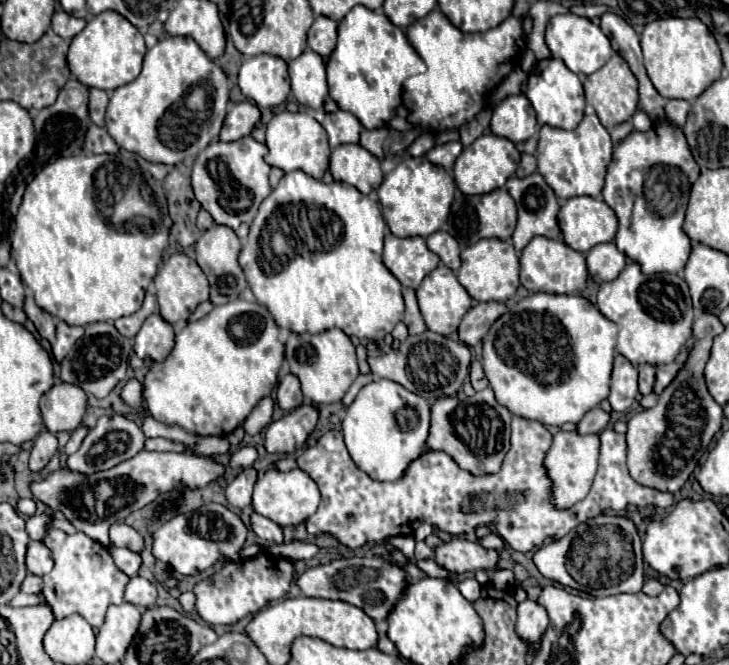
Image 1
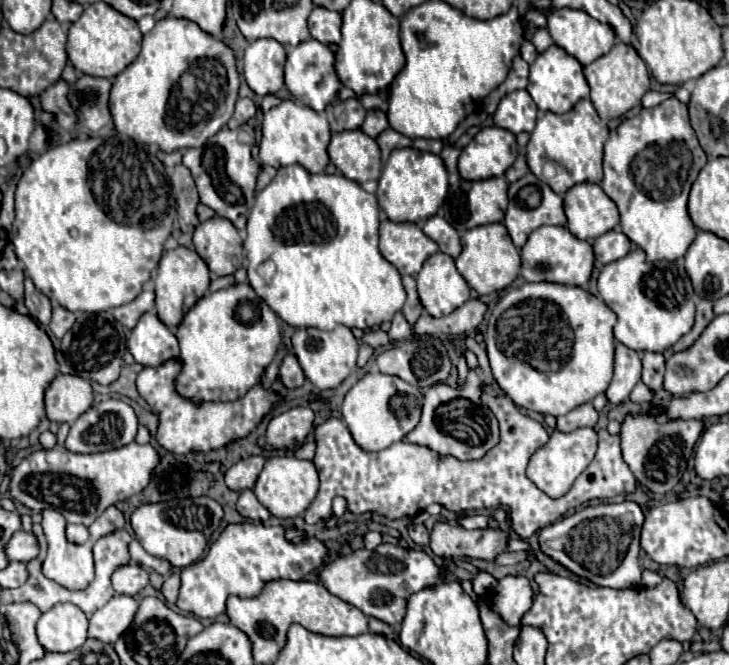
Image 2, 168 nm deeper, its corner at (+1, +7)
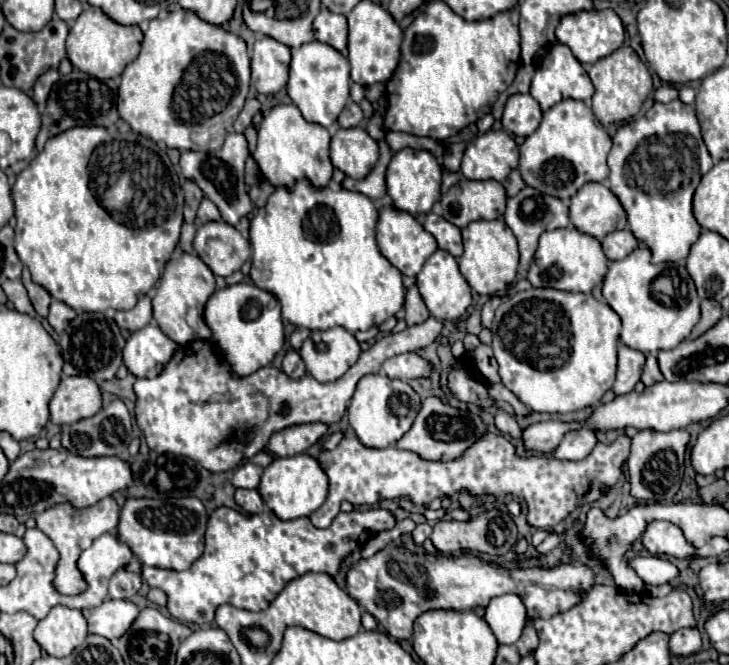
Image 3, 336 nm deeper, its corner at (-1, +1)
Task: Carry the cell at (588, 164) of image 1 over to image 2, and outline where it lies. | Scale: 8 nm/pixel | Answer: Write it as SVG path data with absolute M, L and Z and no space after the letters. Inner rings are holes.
M588 98L580 100L566 114L546 112L538 118L536 128L528 142L528 166L538 180L550 184L560 196L576 184L602 180L602 146L608 140L608 128L600 124L600 118Z

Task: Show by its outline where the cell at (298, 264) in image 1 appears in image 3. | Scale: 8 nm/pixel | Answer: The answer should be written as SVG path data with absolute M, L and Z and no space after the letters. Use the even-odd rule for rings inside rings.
M308 180L296 182L292 192L276 188L268 204L254 214L250 224L250 244L254 250L250 276L258 288L268 290L278 298L282 318L300 328L328 330L342 326L348 332L358 332L380 326L404 304L405 287L400 270L396 270L378 250L374 238L376 220L378 210L372 200L360 192L346 188L316 190ZM262 270L270 274L268 280L264 280Z

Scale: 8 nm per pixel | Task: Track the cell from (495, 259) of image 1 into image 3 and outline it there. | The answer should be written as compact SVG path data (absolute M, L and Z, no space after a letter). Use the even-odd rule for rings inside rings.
M502 218L470 222L466 228L462 228L462 238L464 254L458 258L458 264L462 276L472 286L472 290L486 296L504 292L516 280L518 274L518 244L506 222Z

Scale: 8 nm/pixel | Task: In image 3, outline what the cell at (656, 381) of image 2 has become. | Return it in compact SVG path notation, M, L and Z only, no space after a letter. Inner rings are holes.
M646 354L646 366L644 366L644 372L642 372L642 382L644 382L644 386L662 382L662 380L664 380L664 376L660 374L656 356L654 356L654 354Z

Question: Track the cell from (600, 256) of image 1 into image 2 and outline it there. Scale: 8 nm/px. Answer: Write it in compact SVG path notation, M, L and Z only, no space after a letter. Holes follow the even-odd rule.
M610 230L602 236L598 236L592 244L594 248L594 256L596 256L596 262L600 264L610 264L614 260L620 260L622 256L626 256L626 252L630 252L632 244L630 240L618 232L618 230Z

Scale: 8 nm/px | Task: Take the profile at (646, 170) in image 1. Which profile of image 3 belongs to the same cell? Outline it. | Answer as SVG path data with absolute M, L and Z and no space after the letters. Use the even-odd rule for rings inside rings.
M674 100L670 104L656 102L642 118L622 124L612 138L608 166L608 188L622 202L632 234L652 250L652 262L678 262L686 258L690 246L700 236L700 224L692 214L692 196L700 182L700 176L712 168L712 158L704 146L694 108L680 100Z

